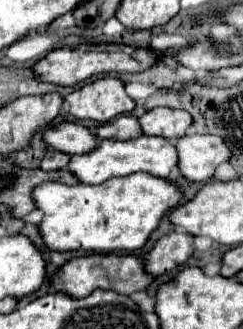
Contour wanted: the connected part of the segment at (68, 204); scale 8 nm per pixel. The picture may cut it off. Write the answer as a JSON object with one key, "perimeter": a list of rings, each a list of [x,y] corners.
{"perimeter":[[[132,173],[126,177],[110,177],[102,185],[64,185],[42,183],[34,187],[32,199],[36,209],[44,213],[38,229],[50,251],[134,251],[140,249],[148,235],[158,227],[160,219],[180,203],[182,191],[170,181]]]}

